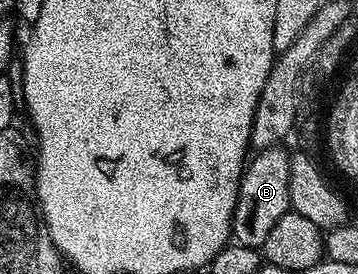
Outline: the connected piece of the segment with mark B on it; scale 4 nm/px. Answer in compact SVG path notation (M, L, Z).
M283 145L271 146L251 155L240 177L240 191L232 217L232 238L241 246L263 247L270 228L292 210L290 200L290 154Z

